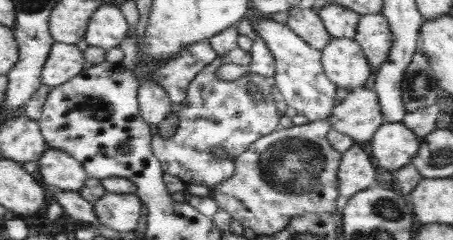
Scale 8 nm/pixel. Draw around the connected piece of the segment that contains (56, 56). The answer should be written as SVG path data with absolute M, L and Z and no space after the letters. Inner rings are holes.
M53 41L40 71L40 82L50 88L60 86L79 74L83 63L82 52L76 45Z

